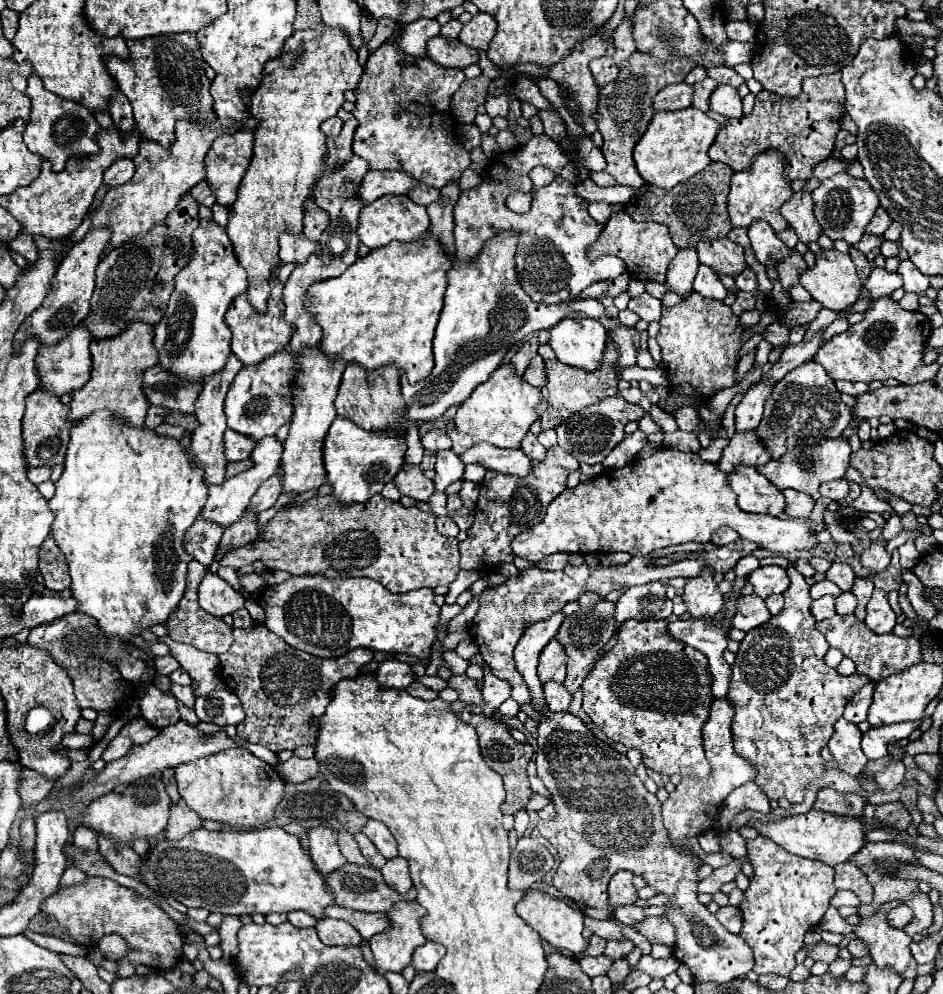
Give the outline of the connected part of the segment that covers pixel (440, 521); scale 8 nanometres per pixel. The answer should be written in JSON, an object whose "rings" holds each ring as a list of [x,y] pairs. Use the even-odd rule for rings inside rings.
{"rings":[[[447,515],[437,517],[435,525],[437,525],[437,531],[439,531],[441,535],[447,535],[447,537],[457,537],[457,533],[459,533],[459,527],[457,527],[457,525],[453,523],[453,519],[449,519]]]}

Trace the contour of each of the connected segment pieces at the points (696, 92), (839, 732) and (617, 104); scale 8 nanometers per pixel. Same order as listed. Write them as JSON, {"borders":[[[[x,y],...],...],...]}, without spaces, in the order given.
{"borders":[[[[705,77],[703,81],[693,85],[693,101],[691,107],[701,109],[701,111],[709,111],[709,95],[713,93],[713,89],[717,87],[717,81]]],[[[839,719],[835,723],[835,733],[831,737],[831,741],[827,743],[831,755],[833,755],[833,761],[837,763],[837,769],[841,769],[843,773],[847,775],[861,775],[865,765],[867,765],[867,757],[865,753],[861,751],[861,731],[857,725],[845,721],[845,719]]],[[[633,53],[629,59],[629,69],[621,69],[615,83],[605,85],[599,91],[599,113],[597,113],[597,125],[603,135],[603,155],[607,159],[607,173],[617,181],[617,185],[625,185],[631,189],[639,189],[645,185],[643,177],[637,173],[637,167],[633,163],[633,147],[645,133],[653,109],[651,99],[667,85],[681,83],[685,75],[695,67],[693,61],[687,59],[673,59],[673,61],[657,61],[651,55],[645,53]]]]}

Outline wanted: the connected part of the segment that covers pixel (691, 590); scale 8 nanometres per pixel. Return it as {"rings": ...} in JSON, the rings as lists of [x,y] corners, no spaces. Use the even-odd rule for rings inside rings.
{"rings":[[[707,569],[699,577],[693,577],[685,585],[683,603],[691,617],[707,617],[717,615],[723,607],[723,595],[713,581],[713,573]]]}

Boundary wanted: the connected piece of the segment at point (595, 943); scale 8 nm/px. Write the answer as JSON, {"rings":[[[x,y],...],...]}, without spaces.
{"rings":[[[591,935],[591,939],[589,939],[589,947],[587,947],[585,953],[581,953],[579,957],[583,957],[583,955],[601,955],[603,949],[605,949],[605,943],[607,943],[607,941],[603,941],[601,937]]]}

